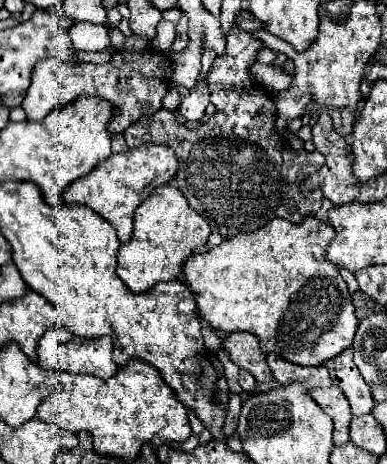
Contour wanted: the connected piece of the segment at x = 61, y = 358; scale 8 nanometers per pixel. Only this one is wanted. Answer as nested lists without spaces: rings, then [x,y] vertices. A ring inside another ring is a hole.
[[[45,337],[41,341],[41,365],[49,371],[67,373],[87,373],[99,379],[109,379],[117,373],[117,363],[113,361],[113,341],[111,337],[83,339],[73,337],[57,347],[47,347]]]

